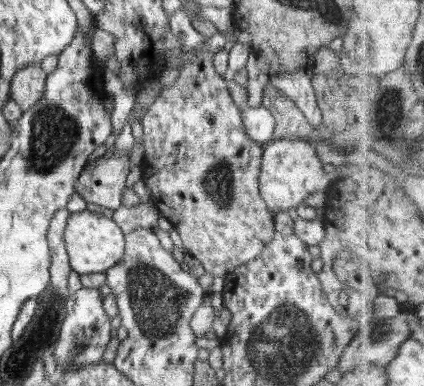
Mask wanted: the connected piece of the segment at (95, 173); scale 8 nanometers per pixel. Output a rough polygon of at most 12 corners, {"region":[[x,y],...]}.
{"region":[[113,151],[85,165],[75,192],[116,210],[129,156]]}

